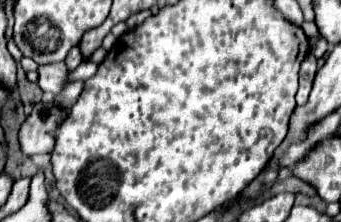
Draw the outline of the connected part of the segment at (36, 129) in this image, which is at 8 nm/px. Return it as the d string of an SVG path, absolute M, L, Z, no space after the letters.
M56 100L38 102L20 128L22 152L28 156L50 154L56 144L56 132L66 116L68 114L60 108L60 104L56 104Z

